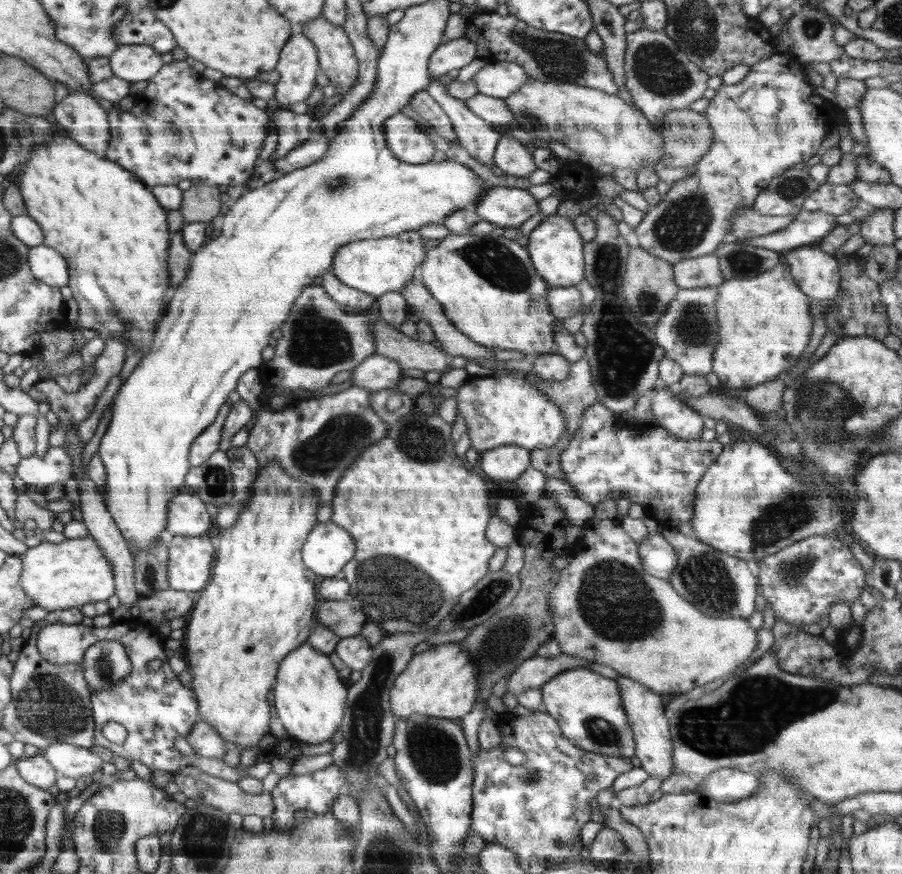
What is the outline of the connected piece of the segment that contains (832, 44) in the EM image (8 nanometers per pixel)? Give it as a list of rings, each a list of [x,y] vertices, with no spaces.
[[[813,3],[802,5],[790,19],[788,19],[788,38],[792,40],[790,53],[802,63],[830,62],[845,53],[843,46],[834,41],[835,20],[832,16]]]

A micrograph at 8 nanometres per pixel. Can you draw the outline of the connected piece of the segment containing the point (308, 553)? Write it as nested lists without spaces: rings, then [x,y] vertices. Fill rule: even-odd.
[[[317,522],[308,533],[302,548],[301,557],[306,568],[312,570],[320,579],[326,576],[340,576],[344,565],[355,554],[354,539],[348,530],[336,526],[334,522]]]

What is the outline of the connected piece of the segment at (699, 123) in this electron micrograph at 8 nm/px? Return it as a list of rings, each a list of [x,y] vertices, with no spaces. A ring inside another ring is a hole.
[[[689,108],[666,113],[660,130],[664,138],[664,167],[689,167],[704,156],[714,140],[708,120]]]

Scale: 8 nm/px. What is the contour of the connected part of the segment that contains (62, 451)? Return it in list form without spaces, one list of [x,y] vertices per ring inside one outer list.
[[[65,445],[49,447],[44,457],[28,456],[22,458],[16,475],[23,480],[29,489],[48,491],[55,482],[66,484],[73,477],[72,458],[68,456]]]

